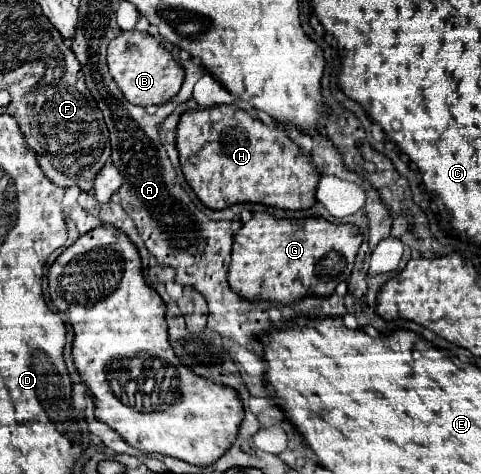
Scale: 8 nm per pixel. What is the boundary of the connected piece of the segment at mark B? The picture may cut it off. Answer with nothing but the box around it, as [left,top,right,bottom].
[108,31,184,107]

